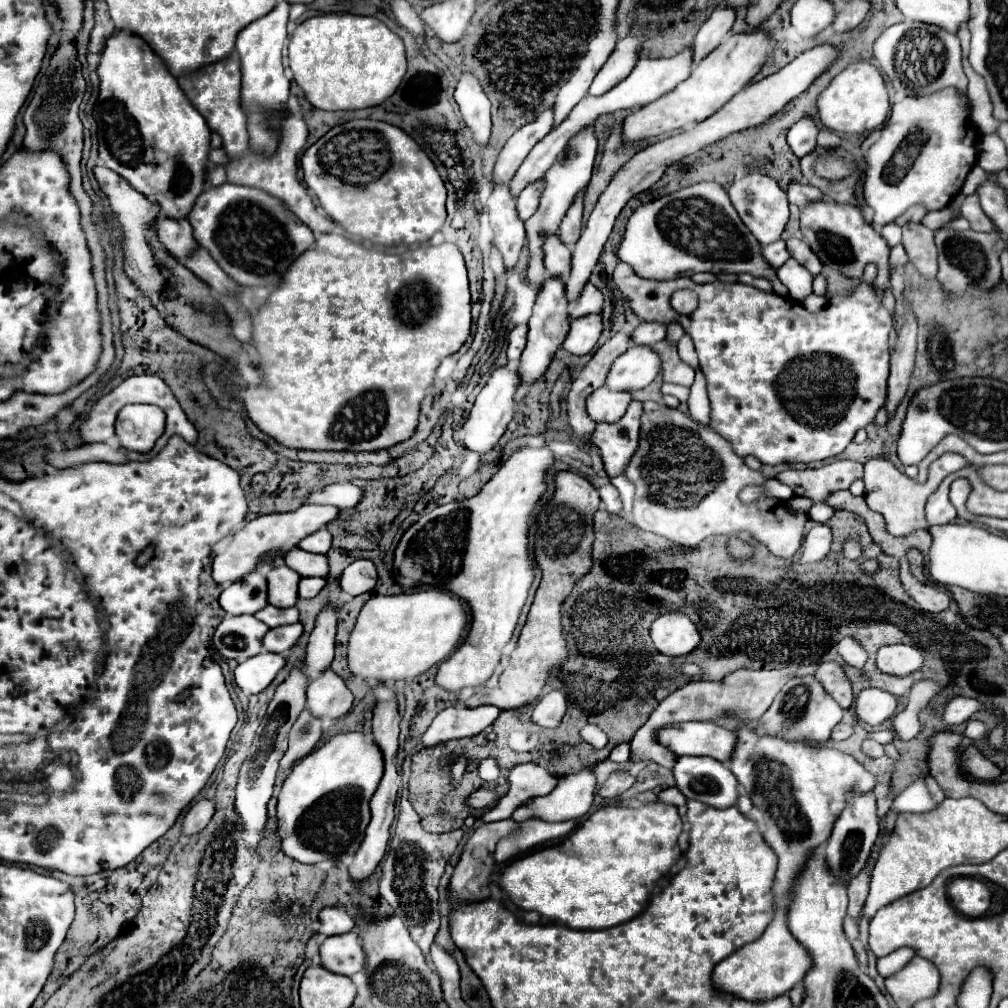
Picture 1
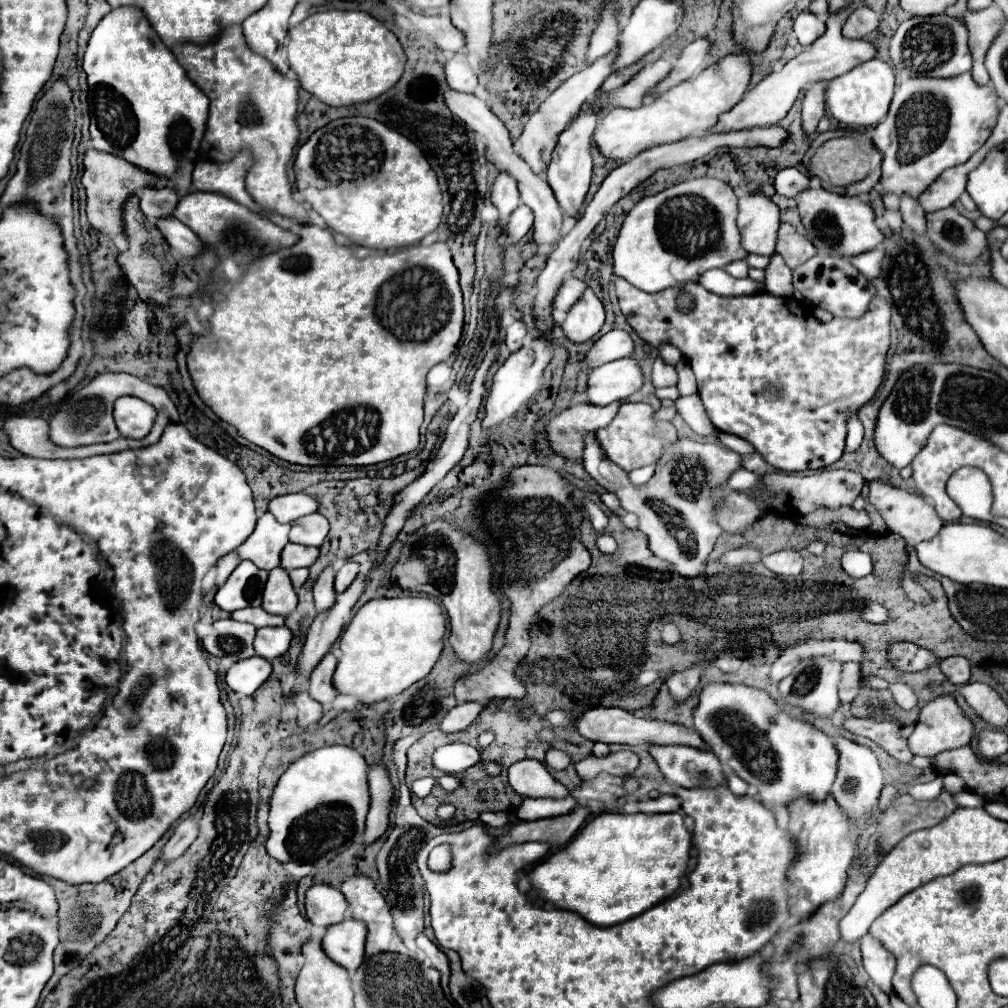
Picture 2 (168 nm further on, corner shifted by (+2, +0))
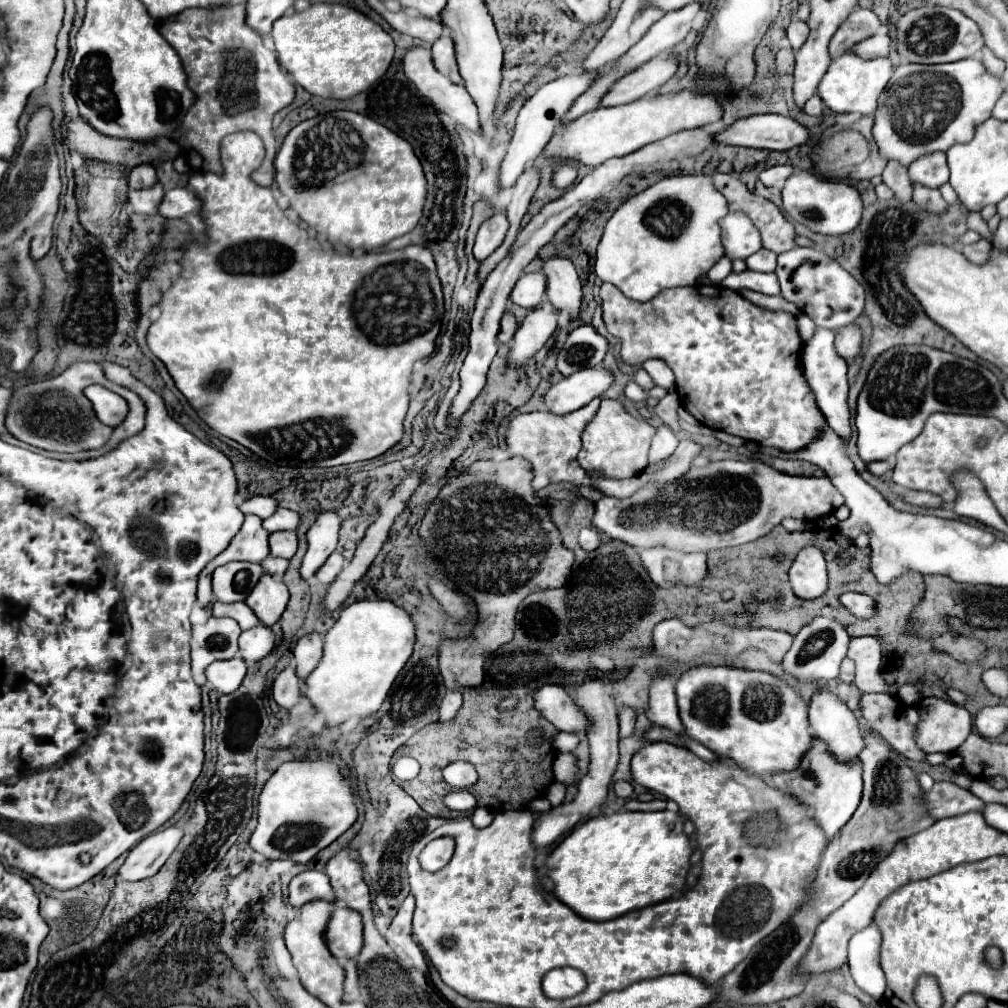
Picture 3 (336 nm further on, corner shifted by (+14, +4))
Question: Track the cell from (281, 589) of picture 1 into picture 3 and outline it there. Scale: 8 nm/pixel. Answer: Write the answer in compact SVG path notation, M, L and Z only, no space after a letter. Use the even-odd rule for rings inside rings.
M268 572L262 574L250 596L246 598L246 604L254 610L254 614L260 618L262 624L272 626L280 620L286 604L288 604L288 590L284 582L276 582Z

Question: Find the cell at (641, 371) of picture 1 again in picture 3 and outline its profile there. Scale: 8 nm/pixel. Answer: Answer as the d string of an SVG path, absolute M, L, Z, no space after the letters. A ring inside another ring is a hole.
M586 368L554 384L544 396L544 410L552 414L568 414L586 406L590 400L606 392L614 382L614 374L608 368Z

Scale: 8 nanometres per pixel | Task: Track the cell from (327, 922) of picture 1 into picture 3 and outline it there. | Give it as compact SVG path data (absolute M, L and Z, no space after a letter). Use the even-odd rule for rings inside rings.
M318 870L298 874L296 878L292 878L288 890L288 900L296 908L302 908L302 904L308 904L310 900L330 900L332 904L336 902L328 876Z

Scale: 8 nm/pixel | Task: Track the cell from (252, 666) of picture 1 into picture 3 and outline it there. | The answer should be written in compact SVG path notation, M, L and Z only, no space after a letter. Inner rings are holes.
M242 658L232 660L216 660L206 668L206 678L212 688L220 690L222 694L232 694L238 690L246 676L246 662Z

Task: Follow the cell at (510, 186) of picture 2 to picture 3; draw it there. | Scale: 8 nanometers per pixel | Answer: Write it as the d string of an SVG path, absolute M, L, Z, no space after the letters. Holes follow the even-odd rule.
M574 72L574 74L568 74L564 78L556 78L548 84L544 84L532 98L528 98L524 102L524 106L522 106L518 118L516 118L516 128L514 128L512 142L510 142L508 152L506 152L506 156L502 160L502 166L500 166L500 186L502 186L502 190L514 186L518 176L524 172L526 164L534 162L540 156L544 146L550 142L550 136L554 134L562 116L568 112L572 102L592 84L594 76L596 76L596 72Z

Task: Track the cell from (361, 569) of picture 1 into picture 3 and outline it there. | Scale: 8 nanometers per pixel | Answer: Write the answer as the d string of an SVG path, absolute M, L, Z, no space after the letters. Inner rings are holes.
M334 552L334 554L326 560L326 564L316 572L316 580L322 582L322 584L330 584L330 582L340 574L344 562L346 562L344 556L338 554L338 552Z

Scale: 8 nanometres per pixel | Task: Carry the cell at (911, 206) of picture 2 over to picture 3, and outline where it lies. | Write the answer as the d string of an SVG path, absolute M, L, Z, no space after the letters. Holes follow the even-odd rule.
M890 162L886 166L886 170L882 172L882 180L894 192L894 196L898 200L902 200L902 202L912 200L912 182L908 178L908 170L902 164Z

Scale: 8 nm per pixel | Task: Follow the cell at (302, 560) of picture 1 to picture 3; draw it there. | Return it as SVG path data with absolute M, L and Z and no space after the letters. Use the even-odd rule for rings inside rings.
M284 530L284 532L270 534L270 556L278 556L278 558L290 560L296 550L298 550L296 532Z

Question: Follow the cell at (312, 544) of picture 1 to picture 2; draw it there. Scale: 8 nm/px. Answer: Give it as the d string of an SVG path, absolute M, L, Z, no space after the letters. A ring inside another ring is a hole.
M314 512L310 516L292 522L290 542L300 542L300 544L306 542L310 546L320 546L326 534L328 534L328 520L322 514Z

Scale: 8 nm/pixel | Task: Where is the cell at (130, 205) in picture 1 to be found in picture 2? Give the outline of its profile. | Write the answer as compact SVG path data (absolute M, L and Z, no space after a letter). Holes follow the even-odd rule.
M88 148L84 152L84 174L82 174L82 184L88 192L88 220L90 224L110 236L112 240L124 240L124 228L122 228L122 206L124 200L130 198L132 194L140 194L146 186L160 186L166 184L160 180L156 174L146 172L128 160L114 156L110 152L100 152L96 148Z

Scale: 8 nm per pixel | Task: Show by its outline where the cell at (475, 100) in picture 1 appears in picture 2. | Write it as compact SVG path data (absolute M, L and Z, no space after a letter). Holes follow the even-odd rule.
M458 52L450 60L446 60L444 74L446 74L448 86L458 90L458 92L472 94L478 88L478 76L476 76L474 68L470 66L470 62L468 62L464 52Z

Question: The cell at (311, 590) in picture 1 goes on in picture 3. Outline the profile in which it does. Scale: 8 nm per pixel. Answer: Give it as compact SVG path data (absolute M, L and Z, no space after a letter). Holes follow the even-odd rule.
M268 556L268 558L262 562L262 566L264 566L266 572L270 572L270 574L274 576L274 580L282 580L284 574L286 574L288 562L282 560L282 558L272 558L272 556Z

